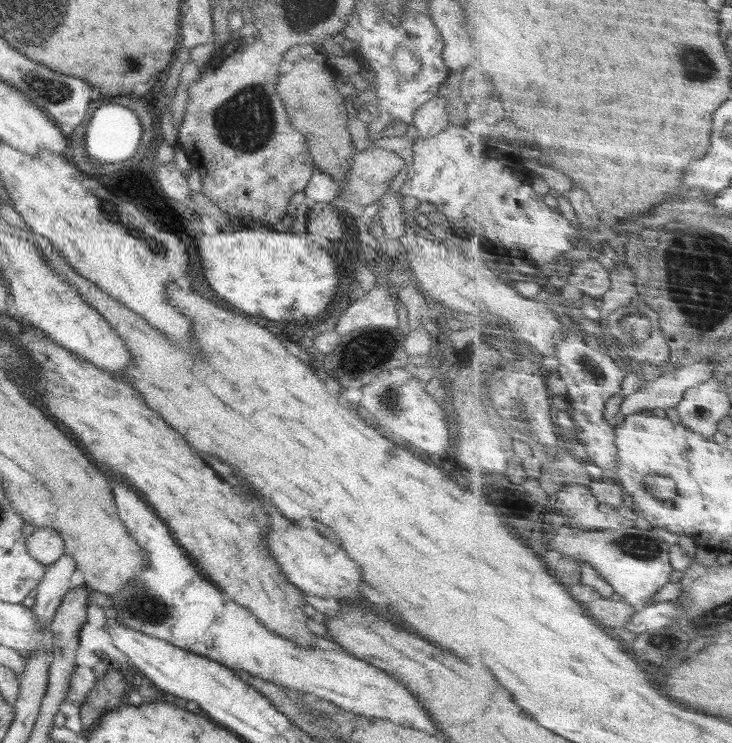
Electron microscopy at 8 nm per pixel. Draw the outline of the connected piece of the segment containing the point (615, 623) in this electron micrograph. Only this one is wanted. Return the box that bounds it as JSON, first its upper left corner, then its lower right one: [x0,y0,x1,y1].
[588,597,640,629]

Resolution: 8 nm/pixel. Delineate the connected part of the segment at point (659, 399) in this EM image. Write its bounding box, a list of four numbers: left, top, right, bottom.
[620,362,716,416]

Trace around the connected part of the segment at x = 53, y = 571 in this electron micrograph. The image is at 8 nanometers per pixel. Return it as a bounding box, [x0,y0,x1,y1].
[30,553,76,624]

